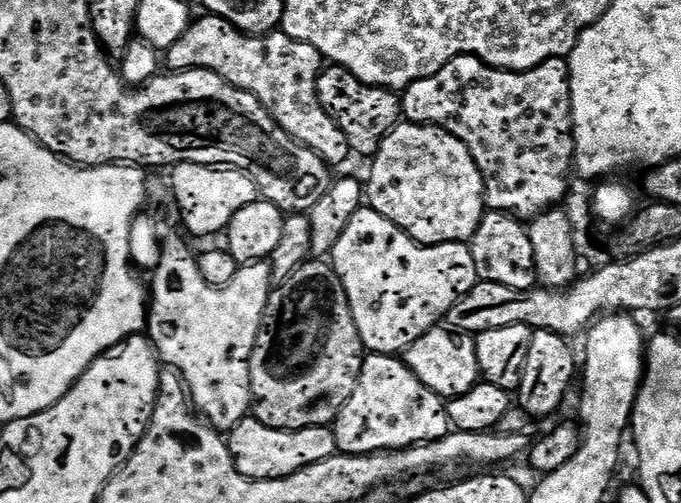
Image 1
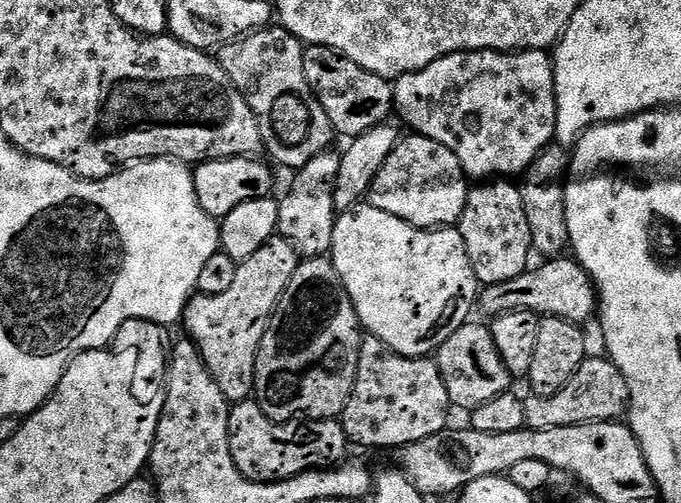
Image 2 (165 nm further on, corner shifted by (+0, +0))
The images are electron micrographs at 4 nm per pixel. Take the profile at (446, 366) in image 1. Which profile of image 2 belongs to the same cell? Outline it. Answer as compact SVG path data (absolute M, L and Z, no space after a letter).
M469 322L454 330L454 334L450 334L446 342L442 342L442 346L434 354L434 359L440 367L442 382L446 382L446 394L450 394L457 409L477 408L509 391L510 377L506 362L502 362L502 354L498 354L498 346L494 346L492 329L487 323Z

